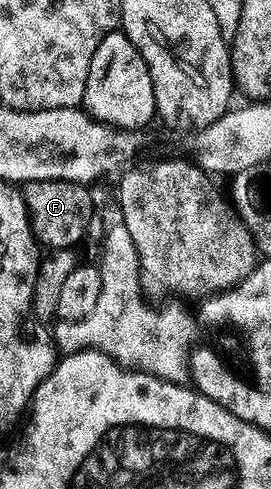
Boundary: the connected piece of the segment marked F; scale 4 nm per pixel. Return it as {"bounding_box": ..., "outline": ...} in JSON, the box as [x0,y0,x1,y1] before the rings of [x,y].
{"bounding_box":[22,179,92,250],"outline":[[[60,179],[34,180],[23,183],[22,193],[28,209],[32,235],[41,247],[53,250],[72,250],[84,238],[92,222],[92,194],[87,185]]]}

